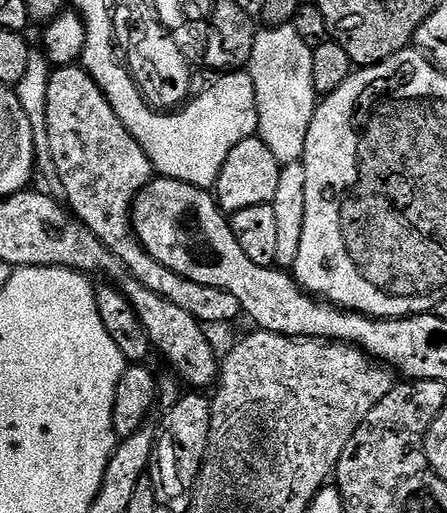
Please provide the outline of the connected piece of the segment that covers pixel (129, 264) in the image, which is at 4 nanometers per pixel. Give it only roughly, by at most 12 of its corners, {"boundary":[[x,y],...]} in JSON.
{"boundary":[[84,67],[51,69],[46,155],[63,199],[154,294],[205,326],[241,319],[221,288],[141,246],[150,158]]}

